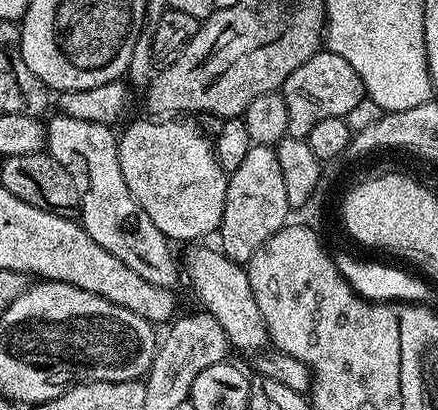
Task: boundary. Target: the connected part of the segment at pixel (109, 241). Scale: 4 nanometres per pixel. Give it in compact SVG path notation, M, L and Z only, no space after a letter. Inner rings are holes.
M57 113L56 118L46 122L46 150L54 160L71 167L72 162L80 161L84 165L84 174L88 177L88 187L82 190L82 201L78 211L79 221L84 231L102 244L110 256L118 256L126 268L138 272L146 284L172 290L182 282L182 270L172 256L169 239L158 232L158 224L142 212L138 200L126 188L126 176L122 176L122 164L118 160L117 135L112 126L90 124L90 120L74 120L74 116Z

